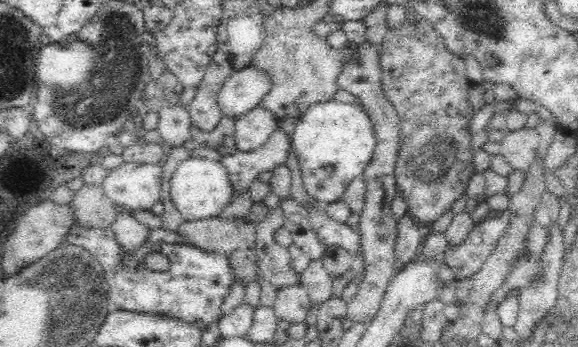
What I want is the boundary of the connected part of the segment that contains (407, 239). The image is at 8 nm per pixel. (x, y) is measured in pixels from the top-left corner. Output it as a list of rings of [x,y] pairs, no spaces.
[[[404,214],[397,222],[397,241],[395,244],[395,261],[393,262],[396,272],[403,270],[404,266],[412,262],[420,253],[420,230],[419,223],[408,214]]]

